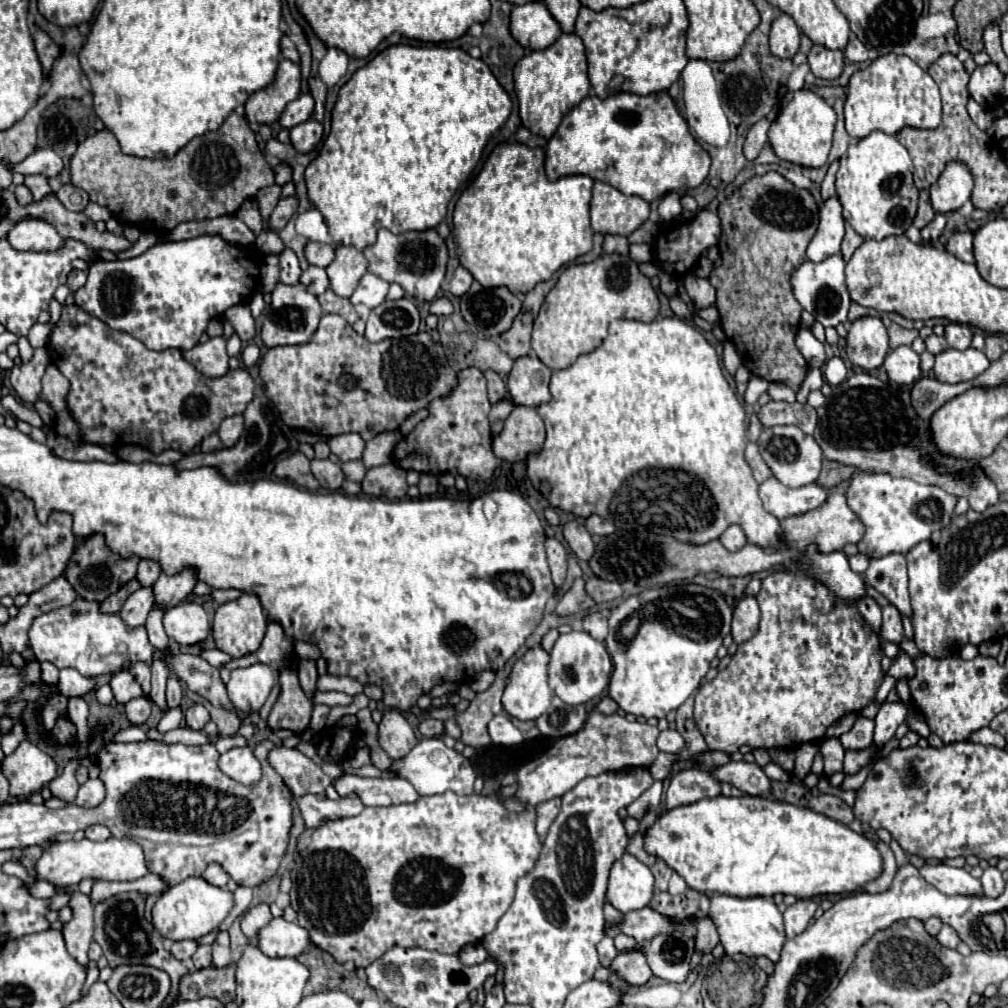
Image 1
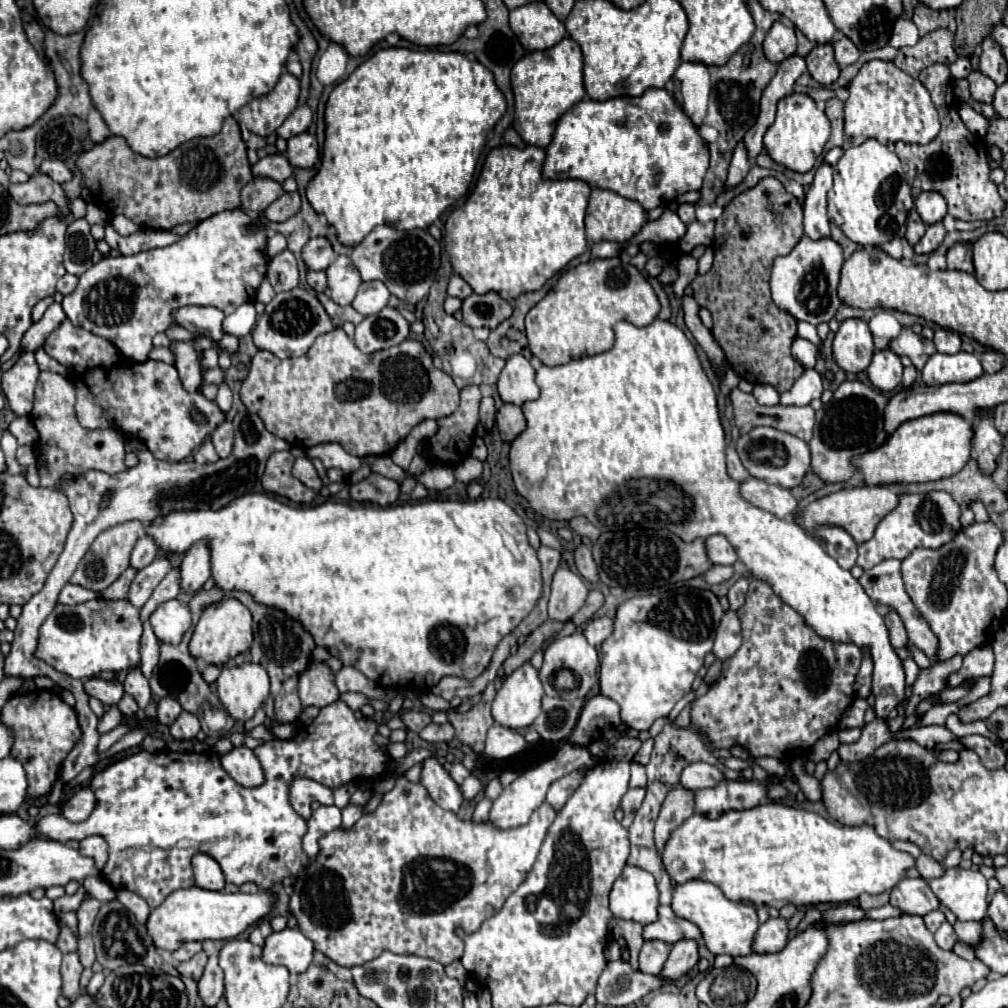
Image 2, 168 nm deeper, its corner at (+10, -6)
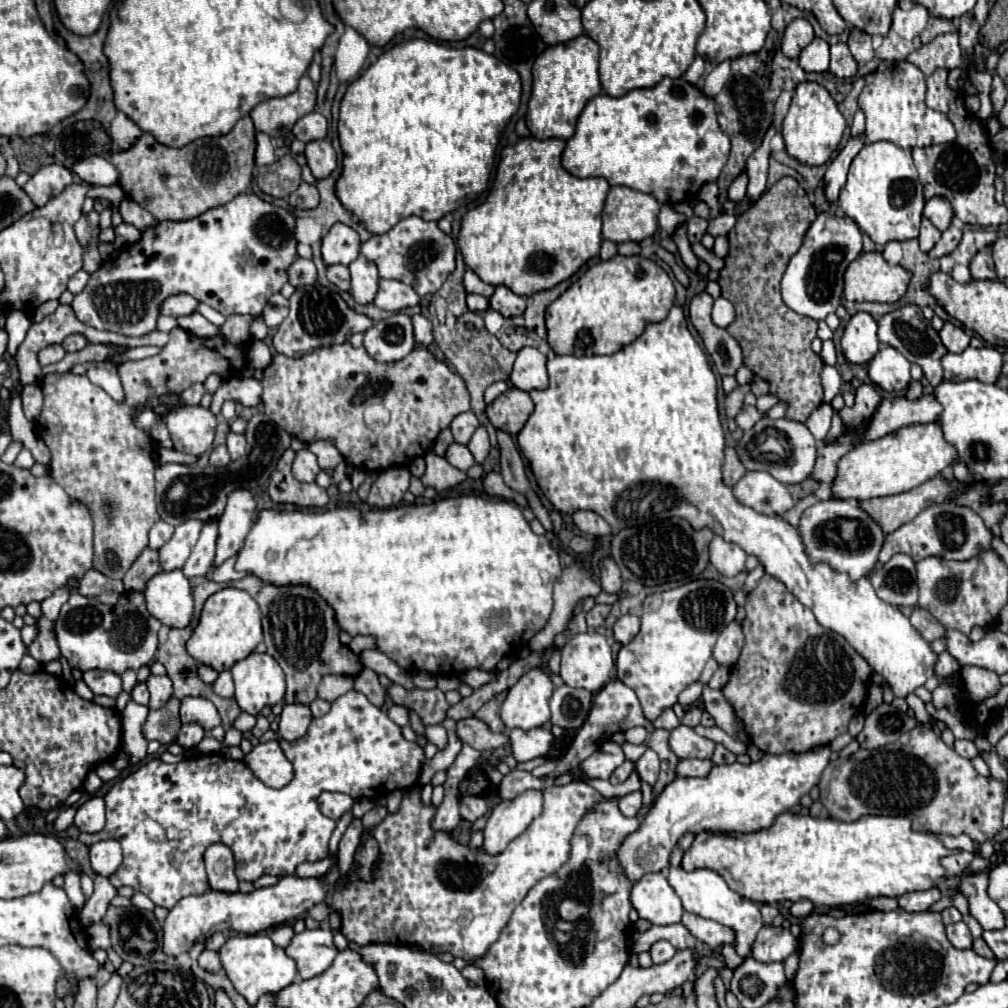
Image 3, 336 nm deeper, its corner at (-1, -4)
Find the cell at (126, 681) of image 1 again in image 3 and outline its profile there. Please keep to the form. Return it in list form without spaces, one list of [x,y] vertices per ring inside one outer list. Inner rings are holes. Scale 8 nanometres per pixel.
[[[92,669],[84,673],[84,683],[90,687],[94,695],[108,695],[108,697],[118,697],[122,691],[122,681],[120,675],[110,673],[110,671],[100,671]]]

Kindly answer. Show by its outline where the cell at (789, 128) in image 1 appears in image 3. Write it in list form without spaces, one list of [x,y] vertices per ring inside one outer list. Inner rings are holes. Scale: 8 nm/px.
[[[804,81],[796,87],[790,109],[782,123],[786,151],[794,159],[798,159],[806,165],[824,165],[830,159],[830,155],[836,151],[844,129],[846,129],[846,121],[844,121],[842,113],[838,111],[836,101],[822,85]]]

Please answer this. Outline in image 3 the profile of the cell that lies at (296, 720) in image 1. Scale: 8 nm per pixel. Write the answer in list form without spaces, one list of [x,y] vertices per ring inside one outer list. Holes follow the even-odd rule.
[[[264,585],[256,597],[262,611],[264,643],[286,673],[286,703],[308,705],[314,701],[320,679],[328,673],[346,673],[356,677],[362,671],[360,657],[340,643],[340,629],[334,609],[318,597],[310,585]]]

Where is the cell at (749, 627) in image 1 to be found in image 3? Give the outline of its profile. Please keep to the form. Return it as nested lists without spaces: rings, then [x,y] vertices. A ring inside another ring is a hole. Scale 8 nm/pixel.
[[[732,621],[718,637],[714,649],[712,649],[712,657],[718,661],[718,665],[724,665],[724,667],[732,667],[738,657],[740,657],[740,651],[744,647],[744,633],[742,633],[742,627],[740,623]]]

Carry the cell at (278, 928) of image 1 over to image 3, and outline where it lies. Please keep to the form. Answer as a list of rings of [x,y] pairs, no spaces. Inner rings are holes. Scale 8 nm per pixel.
[[[306,929],[304,933],[298,933],[286,947],[286,955],[294,959],[300,979],[312,979],[324,973],[332,965],[336,953],[338,949],[330,929]]]

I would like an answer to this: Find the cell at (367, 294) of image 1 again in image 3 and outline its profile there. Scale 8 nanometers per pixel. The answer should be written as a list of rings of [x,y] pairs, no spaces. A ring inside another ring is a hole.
[[[382,279],[374,305],[386,311],[402,311],[406,307],[416,307],[420,301],[422,299],[414,289],[410,289],[410,285],[394,279]]]

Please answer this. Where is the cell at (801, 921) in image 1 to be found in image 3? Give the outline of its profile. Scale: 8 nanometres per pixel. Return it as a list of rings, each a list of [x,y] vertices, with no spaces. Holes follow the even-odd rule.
[[[764,925],[754,941],[752,957],[762,963],[784,961],[790,953],[796,951],[796,945],[798,945],[798,941],[792,937],[790,931]]]

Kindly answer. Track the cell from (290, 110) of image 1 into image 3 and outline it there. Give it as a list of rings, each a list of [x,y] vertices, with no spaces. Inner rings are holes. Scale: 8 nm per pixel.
[[[318,111],[314,113],[308,113],[306,117],[302,117],[292,133],[296,135],[296,139],[304,141],[304,143],[310,143],[310,141],[316,141],[316,139],[324,139],[326,137],[326,131],[328,131],[328,123],[326,123],[326,117],[320,115]]]

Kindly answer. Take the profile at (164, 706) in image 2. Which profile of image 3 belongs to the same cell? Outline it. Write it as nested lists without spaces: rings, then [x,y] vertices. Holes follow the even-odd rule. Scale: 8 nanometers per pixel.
[[[184,697],[180,707],[180,719],[182,723],[202,725],[206,733],[222,723],[218,709],[212,705],[212,701],[206,701],[204,697]]]

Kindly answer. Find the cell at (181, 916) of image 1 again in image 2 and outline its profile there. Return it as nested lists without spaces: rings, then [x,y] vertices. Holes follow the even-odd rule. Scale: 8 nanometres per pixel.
[[[189,887],[183,891],[173,891],[167,899],[151,909],[147,919],[147,931],[153,943],[161,949],[175,951],[187,941],[205,941],[205,939],[233,939],[243,933],[251,923],[265,917],[271,909],[273,897],[267,891],[255,895],[245,893],[223,893],[207,891],[201,887]]]

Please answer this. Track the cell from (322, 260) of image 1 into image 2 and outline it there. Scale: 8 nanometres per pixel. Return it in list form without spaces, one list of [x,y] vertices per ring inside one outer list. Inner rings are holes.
[[[311,239],[305,247],[303,247],[303,253],[301,253],[305,265],[311,269],[311,271],[325,271],[333,261],[335,261],[335,253],[331,249],[331,243],[327,239]]]

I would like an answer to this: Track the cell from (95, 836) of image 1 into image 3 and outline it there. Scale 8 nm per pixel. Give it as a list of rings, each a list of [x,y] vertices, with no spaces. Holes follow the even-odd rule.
[[[114,839],[94,843],[90,847],[90,861],[92,861],[92,869],[98,875],[110,877],[122,865],[122,849],[120,849],[120,843],[114,841]]]

